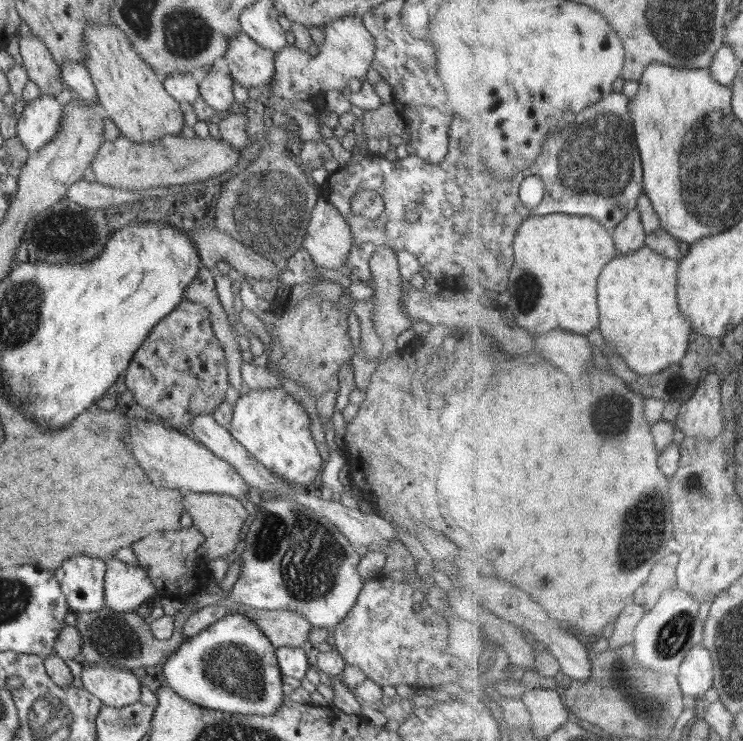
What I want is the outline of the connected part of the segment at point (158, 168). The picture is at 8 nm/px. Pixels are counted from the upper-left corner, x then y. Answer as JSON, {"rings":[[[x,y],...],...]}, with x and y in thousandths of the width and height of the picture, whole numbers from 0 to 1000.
{"rings":[[[226,181],[209,192],[175,192],[163,184],[153,190],[141,189],[127,209],[120,228],[124,240],[135,250],[172,256],[197,256],[213,251],[237,248],[261,248],[269,243],[293,244],[320,220],[323,201],[301,189],[283,184],[272,188],[265,182],[258,186],[245,181]]]}

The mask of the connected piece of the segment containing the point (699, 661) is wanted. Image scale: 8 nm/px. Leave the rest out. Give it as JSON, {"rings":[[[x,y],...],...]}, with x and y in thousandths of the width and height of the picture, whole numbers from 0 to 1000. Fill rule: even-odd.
{"rings":[[[937,869],[918,895],[918,904],[913,912],[927,942],[948,939],[961,928],[965,915],[961,899],[964,893],[958,885],[958,880],[949,870]]]}

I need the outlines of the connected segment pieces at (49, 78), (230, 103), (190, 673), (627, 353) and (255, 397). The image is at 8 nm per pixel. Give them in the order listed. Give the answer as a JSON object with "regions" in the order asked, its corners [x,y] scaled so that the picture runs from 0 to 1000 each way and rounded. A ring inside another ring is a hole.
{"regions":[[[[38,46],[27,54],[27,74],[38,107],[51,116],[55,128],[77,131],[82,127],[86,119],[82,94],[62,61]]],[[[296,85],[279,92],[279,96],[280,101],[268,113],[268,127],[277,142],[292,152],[319,146],[312,126],[315,109],[308,103],[304,89]]],[[[307,829],[260,861],[248,864],[246,869],[227,885],[218,907],[226,926],[258,950],[296,961],[361,966],[377,955],[380,945],[388,935],[386,927],[380,922],[371,880],[339,834],[326,829]]],[[[869,331],[865,336],[828,348],[816,358],[808,374],[808,413],[813,424],[809,444],[816,451],[816,456],[832,467],[834,478],[845,486],[845,491],[867,507],[894,502],[902,494],[918,489],[930,471],[935,441],[934,436],[923,428],[923,421],[918,418],[915,410],[917,364],[918,352],[899,348],[886,337],[880,337],[878,332]]],[[[374,521],[335,525],[332,532],[323,534],[314,549],[312,568],[306,579],[366,640],[393,653],[413,657],[427,650],[431,632],[436,626],[420,591],[419,572],[420,568],[404,543]]]]}

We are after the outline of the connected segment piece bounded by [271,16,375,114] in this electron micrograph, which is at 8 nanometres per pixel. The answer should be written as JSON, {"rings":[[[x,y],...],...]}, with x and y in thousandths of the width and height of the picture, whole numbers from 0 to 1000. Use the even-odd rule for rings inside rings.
{"rings":[[[486,22],[456,24],[441,30],[433,40],[437,54],[429,62],[431,70],[427,76],[419,76],[416,70],[389,61],[370,73],[370,104],[365,121],[367,136],[378,132],[393,140],[401,136],[419,139],[421,150],[431,154],[439,147],[437,134],[441,124],[445,121],[463,124],[470,112],[476,108],[482,112],[485,105],[487,108],[493,105],[505,76],[505,57],[499,45],[490,36]],[[493,65],[498,65],[498,70],[490,70]]]}

